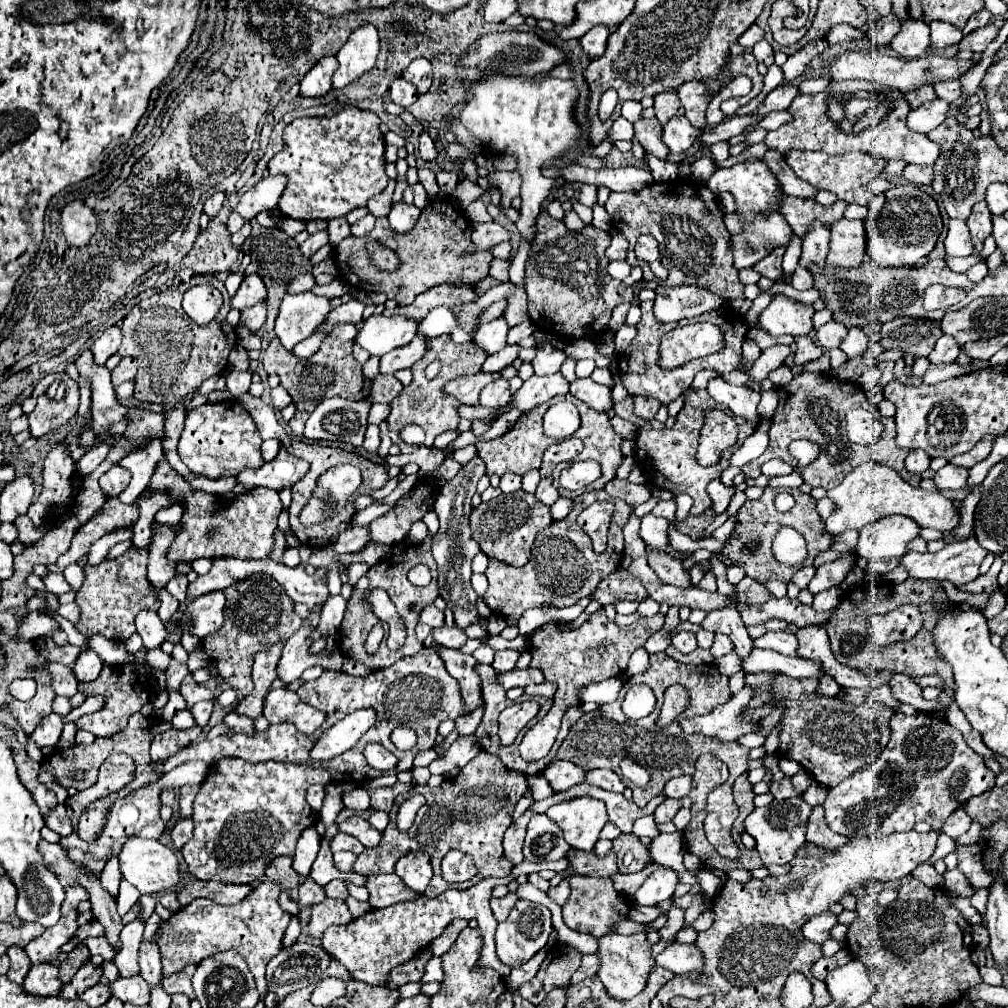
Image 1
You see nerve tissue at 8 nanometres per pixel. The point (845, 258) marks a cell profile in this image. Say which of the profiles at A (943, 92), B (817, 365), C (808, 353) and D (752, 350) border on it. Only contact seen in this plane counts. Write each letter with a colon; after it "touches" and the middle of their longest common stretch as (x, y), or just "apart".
A: apart
B: apart
C: apart
D: apart

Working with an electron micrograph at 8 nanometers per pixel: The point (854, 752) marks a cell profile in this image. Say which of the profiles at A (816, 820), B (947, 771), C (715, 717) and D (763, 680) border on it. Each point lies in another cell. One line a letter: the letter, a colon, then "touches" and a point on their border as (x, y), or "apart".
A: apart
B: touches (874, 760)
C: touches (740, 715)
D: touches (772, 695)

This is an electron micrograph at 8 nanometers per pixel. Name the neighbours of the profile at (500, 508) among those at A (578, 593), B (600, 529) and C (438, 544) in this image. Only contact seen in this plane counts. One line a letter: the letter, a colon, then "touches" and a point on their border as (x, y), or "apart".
A: touches (528, 556)
B: apart
C: touches (471, 530)

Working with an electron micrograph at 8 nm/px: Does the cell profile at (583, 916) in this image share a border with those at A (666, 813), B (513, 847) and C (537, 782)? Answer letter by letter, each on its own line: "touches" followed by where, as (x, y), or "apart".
A: apart
B: apart
C: apart

